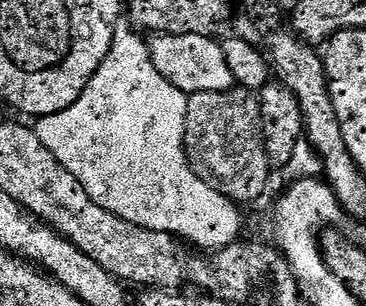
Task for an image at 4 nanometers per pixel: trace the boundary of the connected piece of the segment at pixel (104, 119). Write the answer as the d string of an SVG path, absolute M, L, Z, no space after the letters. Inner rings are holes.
M120 32L116 36L107 57L77 103L60 113L38 118L33 125L35 133L43 146L58 159L61 167L78 179L79 186L113 215L143 229L169 233L192 246L200 245L203 251L218 251L236 244L243 229L243 217L238 207L231 205L230 196L208 184L187 160L184 141L188 94L162 77L151 58L148 42L138 32L130 32Z

